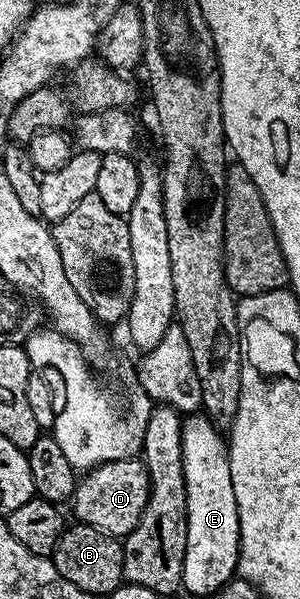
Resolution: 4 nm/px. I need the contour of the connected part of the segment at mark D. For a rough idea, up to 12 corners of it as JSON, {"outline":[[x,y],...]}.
{"outline":[[142,458],[92,467],[76,482],[75,519],[126,537],[151,482]]}

